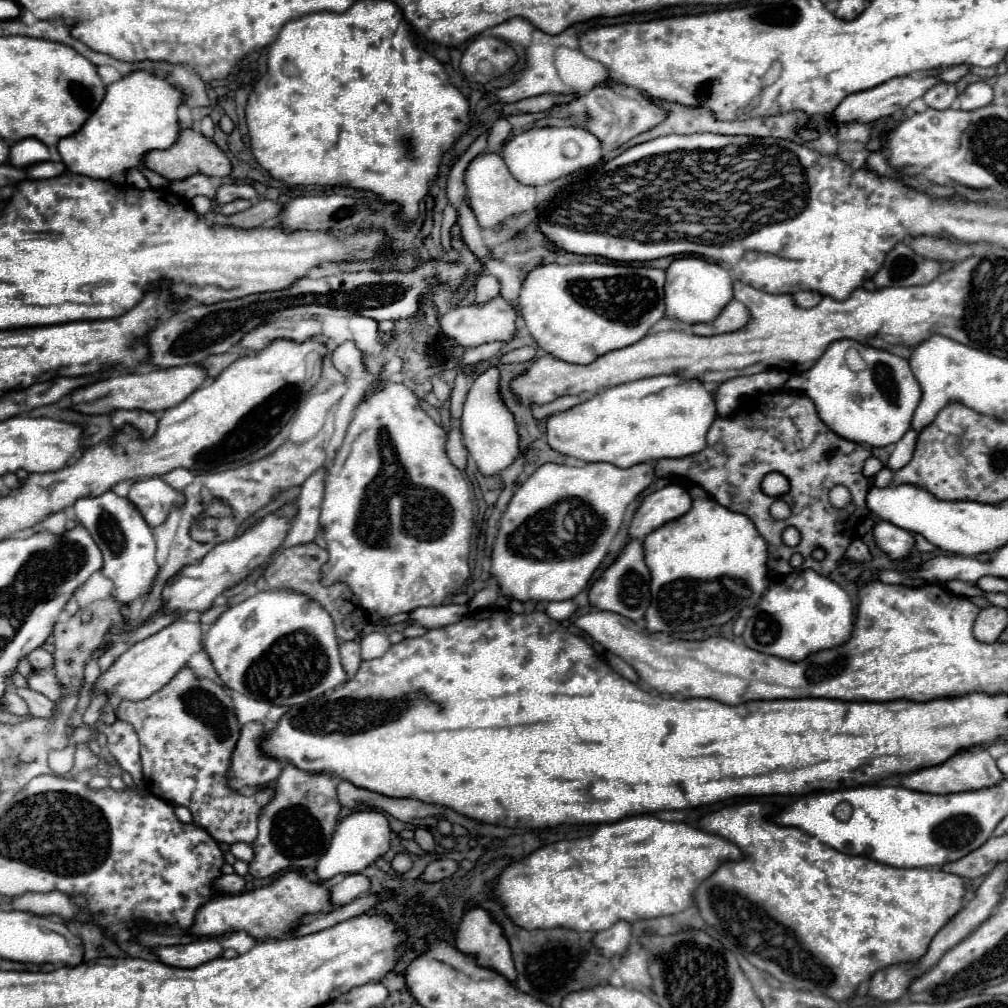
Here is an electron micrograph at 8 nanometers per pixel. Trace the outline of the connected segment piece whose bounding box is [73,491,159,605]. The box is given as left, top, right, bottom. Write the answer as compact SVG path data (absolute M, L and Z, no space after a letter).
M107 491L99 497L81 497L73 505L77 521L91 533L93 541L103 553L101 573L113 581L111 597L123 605L131 605L153 587L159 567L155 563L155 537L141 513L123 497Z

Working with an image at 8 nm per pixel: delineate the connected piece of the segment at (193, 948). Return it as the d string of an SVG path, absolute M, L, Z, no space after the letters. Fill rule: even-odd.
M199 939L199 941L187 943L187 945L157 949L159 961L163 961L165 965L171 965L171 967L185 967L185 969L199 967L201 963L221 957L221 953L223 953L223 947L217 939Z

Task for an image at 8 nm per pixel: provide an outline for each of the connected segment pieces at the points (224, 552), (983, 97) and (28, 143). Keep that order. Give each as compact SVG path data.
M285 505L283 509L279 509L273 515L267 515L263 521L259 521L257 525L253 525L251 529L247 529L243 535L219 543L215 545L199 565L187 565L183 567L163 589L163 599L165 599L165 607L167 609L177 609L177 613L185 615L187 611L207 611L211 607L211 603L231 585L239 583L241 579L245 579L253 569L261 567L263 563L269 561L269 557L273 555L273 551L281 545L281 541L287 535L289 523L295 515L295 505Z
M981 81L981 83L971 83L963 95L959 95L959 107L963 111L973 111L973 109L981 109L985 105L989 105L993 99L993 89L989 83Z
M21 139L11 145L11 165L29 167L33 163L49 161L49 149L39 139Z

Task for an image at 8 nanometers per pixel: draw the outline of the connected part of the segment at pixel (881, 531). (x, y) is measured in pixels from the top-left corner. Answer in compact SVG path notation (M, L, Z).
M879 521L875 527L873 527L873 535L881 547L883 553L889 555L889 559L895 559L895 561L901 561L901 559L907 559L913 551L913 533L893 525L893 523L887 523L887 521Z

